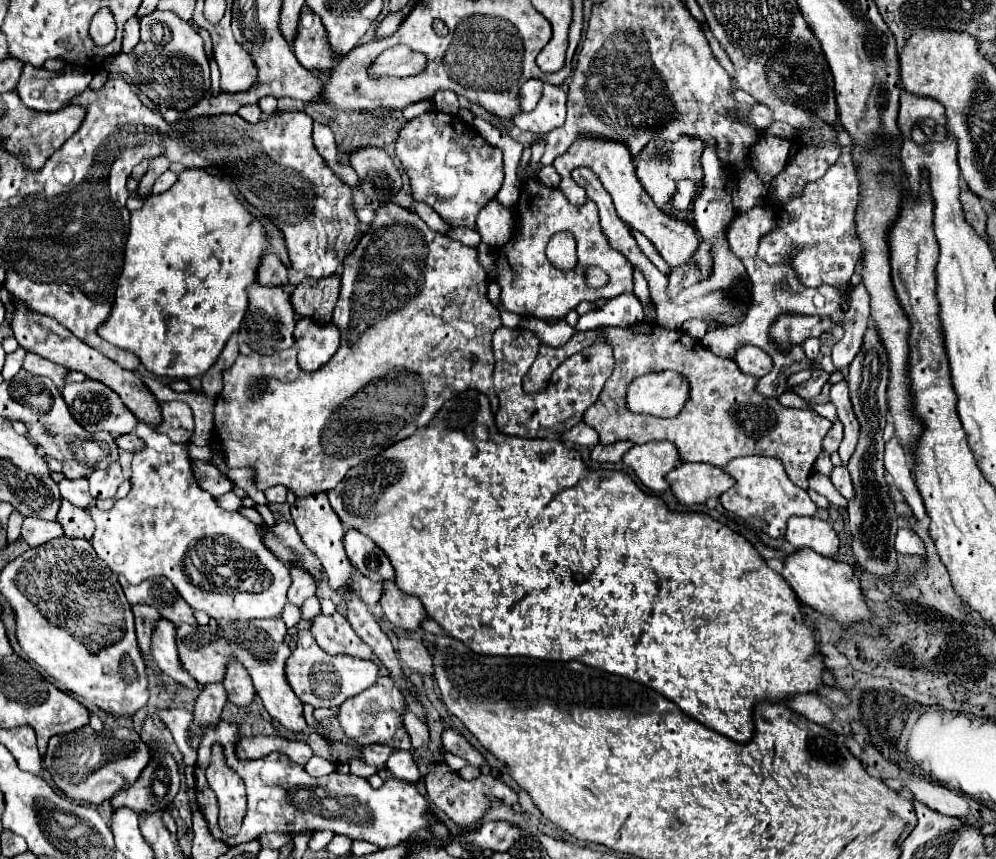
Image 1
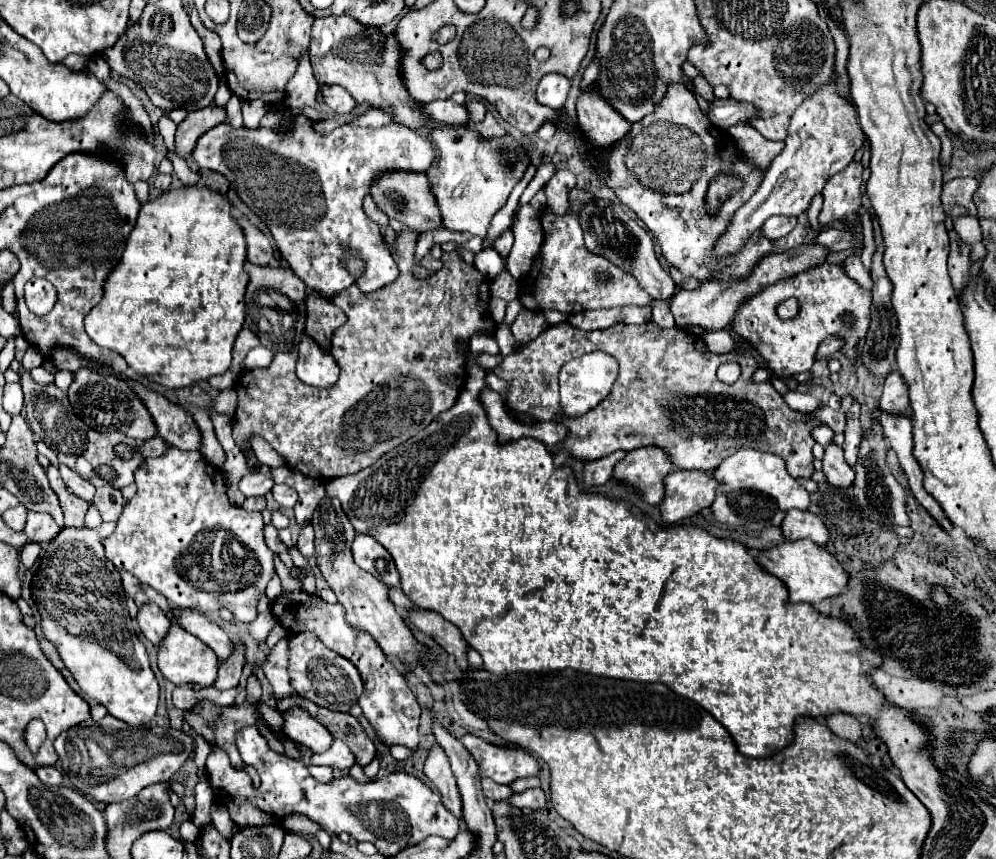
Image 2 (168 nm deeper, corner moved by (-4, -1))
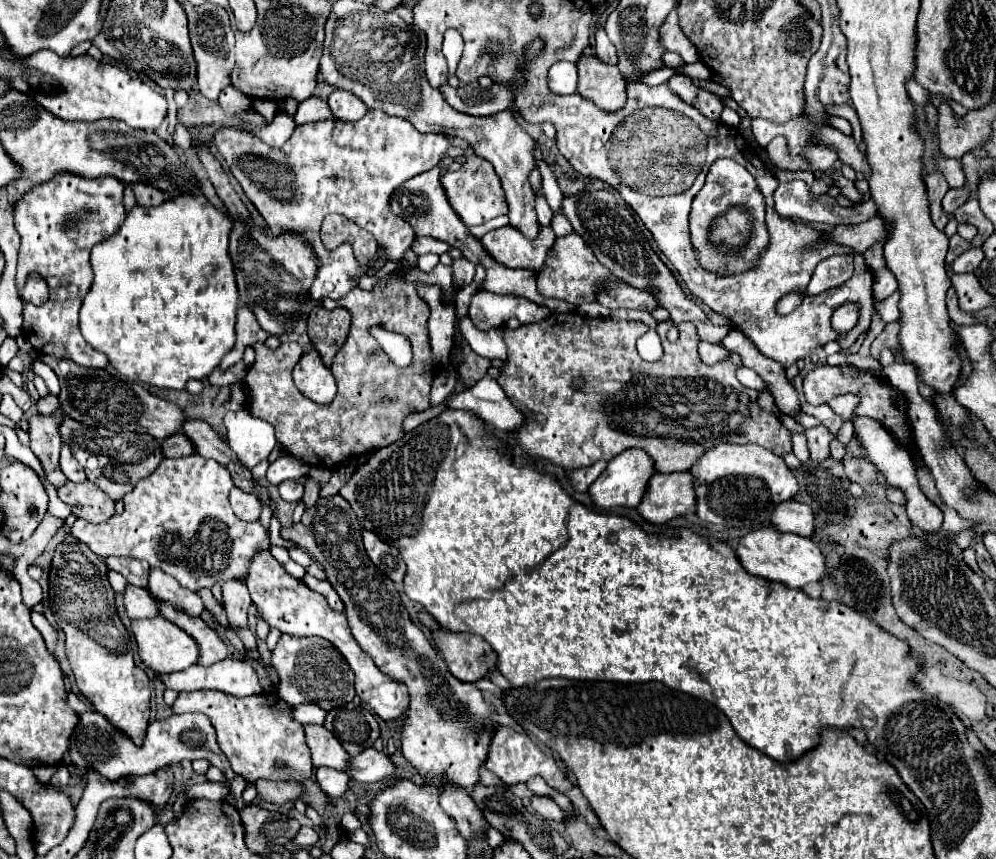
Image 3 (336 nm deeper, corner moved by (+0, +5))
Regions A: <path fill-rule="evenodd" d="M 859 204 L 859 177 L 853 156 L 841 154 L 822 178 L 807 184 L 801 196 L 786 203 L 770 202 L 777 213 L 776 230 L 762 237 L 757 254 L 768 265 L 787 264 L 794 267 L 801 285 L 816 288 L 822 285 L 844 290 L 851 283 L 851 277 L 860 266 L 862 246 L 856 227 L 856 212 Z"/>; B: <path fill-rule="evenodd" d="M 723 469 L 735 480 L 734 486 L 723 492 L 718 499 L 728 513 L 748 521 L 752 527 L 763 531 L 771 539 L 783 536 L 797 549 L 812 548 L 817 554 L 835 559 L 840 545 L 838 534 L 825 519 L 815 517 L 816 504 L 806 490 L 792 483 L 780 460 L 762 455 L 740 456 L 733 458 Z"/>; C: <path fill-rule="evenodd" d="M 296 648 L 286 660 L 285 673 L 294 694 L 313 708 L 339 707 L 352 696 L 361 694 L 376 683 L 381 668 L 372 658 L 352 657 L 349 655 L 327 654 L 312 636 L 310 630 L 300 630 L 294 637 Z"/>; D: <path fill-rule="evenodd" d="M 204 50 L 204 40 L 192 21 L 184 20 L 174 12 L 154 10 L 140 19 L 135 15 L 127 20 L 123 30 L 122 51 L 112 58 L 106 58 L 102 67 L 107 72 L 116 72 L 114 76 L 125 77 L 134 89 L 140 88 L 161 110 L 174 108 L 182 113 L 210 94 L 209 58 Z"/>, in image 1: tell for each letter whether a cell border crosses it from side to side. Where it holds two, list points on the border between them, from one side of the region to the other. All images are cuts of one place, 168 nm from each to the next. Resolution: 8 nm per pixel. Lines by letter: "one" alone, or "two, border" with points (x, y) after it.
A: one
B: two, border (814, 516), (793, 515), (787, 521), (783, 535)
C: one
D: two, border (139, 19), (140, 32), (138, 42), (128, 52), (122, 51)

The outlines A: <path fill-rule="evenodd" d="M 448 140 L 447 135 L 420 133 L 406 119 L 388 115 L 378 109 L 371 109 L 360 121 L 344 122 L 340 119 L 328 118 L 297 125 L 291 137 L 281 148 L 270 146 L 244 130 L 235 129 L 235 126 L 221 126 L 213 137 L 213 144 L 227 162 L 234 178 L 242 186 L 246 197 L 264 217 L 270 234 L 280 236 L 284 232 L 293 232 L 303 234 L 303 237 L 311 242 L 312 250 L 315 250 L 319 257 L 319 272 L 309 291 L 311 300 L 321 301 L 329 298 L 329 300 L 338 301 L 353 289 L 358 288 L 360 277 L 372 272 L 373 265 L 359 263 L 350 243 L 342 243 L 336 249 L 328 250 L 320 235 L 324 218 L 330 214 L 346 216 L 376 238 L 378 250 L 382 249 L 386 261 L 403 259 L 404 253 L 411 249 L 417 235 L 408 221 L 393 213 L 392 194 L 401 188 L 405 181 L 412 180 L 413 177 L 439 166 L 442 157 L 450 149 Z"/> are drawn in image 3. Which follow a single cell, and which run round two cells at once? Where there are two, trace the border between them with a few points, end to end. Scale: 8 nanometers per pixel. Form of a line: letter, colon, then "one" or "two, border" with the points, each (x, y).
A: one

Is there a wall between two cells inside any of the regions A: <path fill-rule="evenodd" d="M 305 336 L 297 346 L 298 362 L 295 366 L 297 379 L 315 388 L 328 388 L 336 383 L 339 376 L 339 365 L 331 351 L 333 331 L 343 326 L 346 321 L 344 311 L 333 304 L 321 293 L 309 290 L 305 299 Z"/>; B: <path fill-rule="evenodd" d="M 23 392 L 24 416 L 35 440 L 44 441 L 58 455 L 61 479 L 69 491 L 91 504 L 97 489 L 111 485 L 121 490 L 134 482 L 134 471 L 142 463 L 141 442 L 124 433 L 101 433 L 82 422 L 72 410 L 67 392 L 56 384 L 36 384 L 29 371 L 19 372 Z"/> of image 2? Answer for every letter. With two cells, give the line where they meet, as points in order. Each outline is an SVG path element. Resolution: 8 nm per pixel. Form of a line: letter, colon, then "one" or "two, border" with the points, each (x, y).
A: two, border (305, 336), (311, 336), (323, 348), (330, 350)
B: two, border (59, 465), (65, 464), (85, 480), (89, 480), (97, 488)

